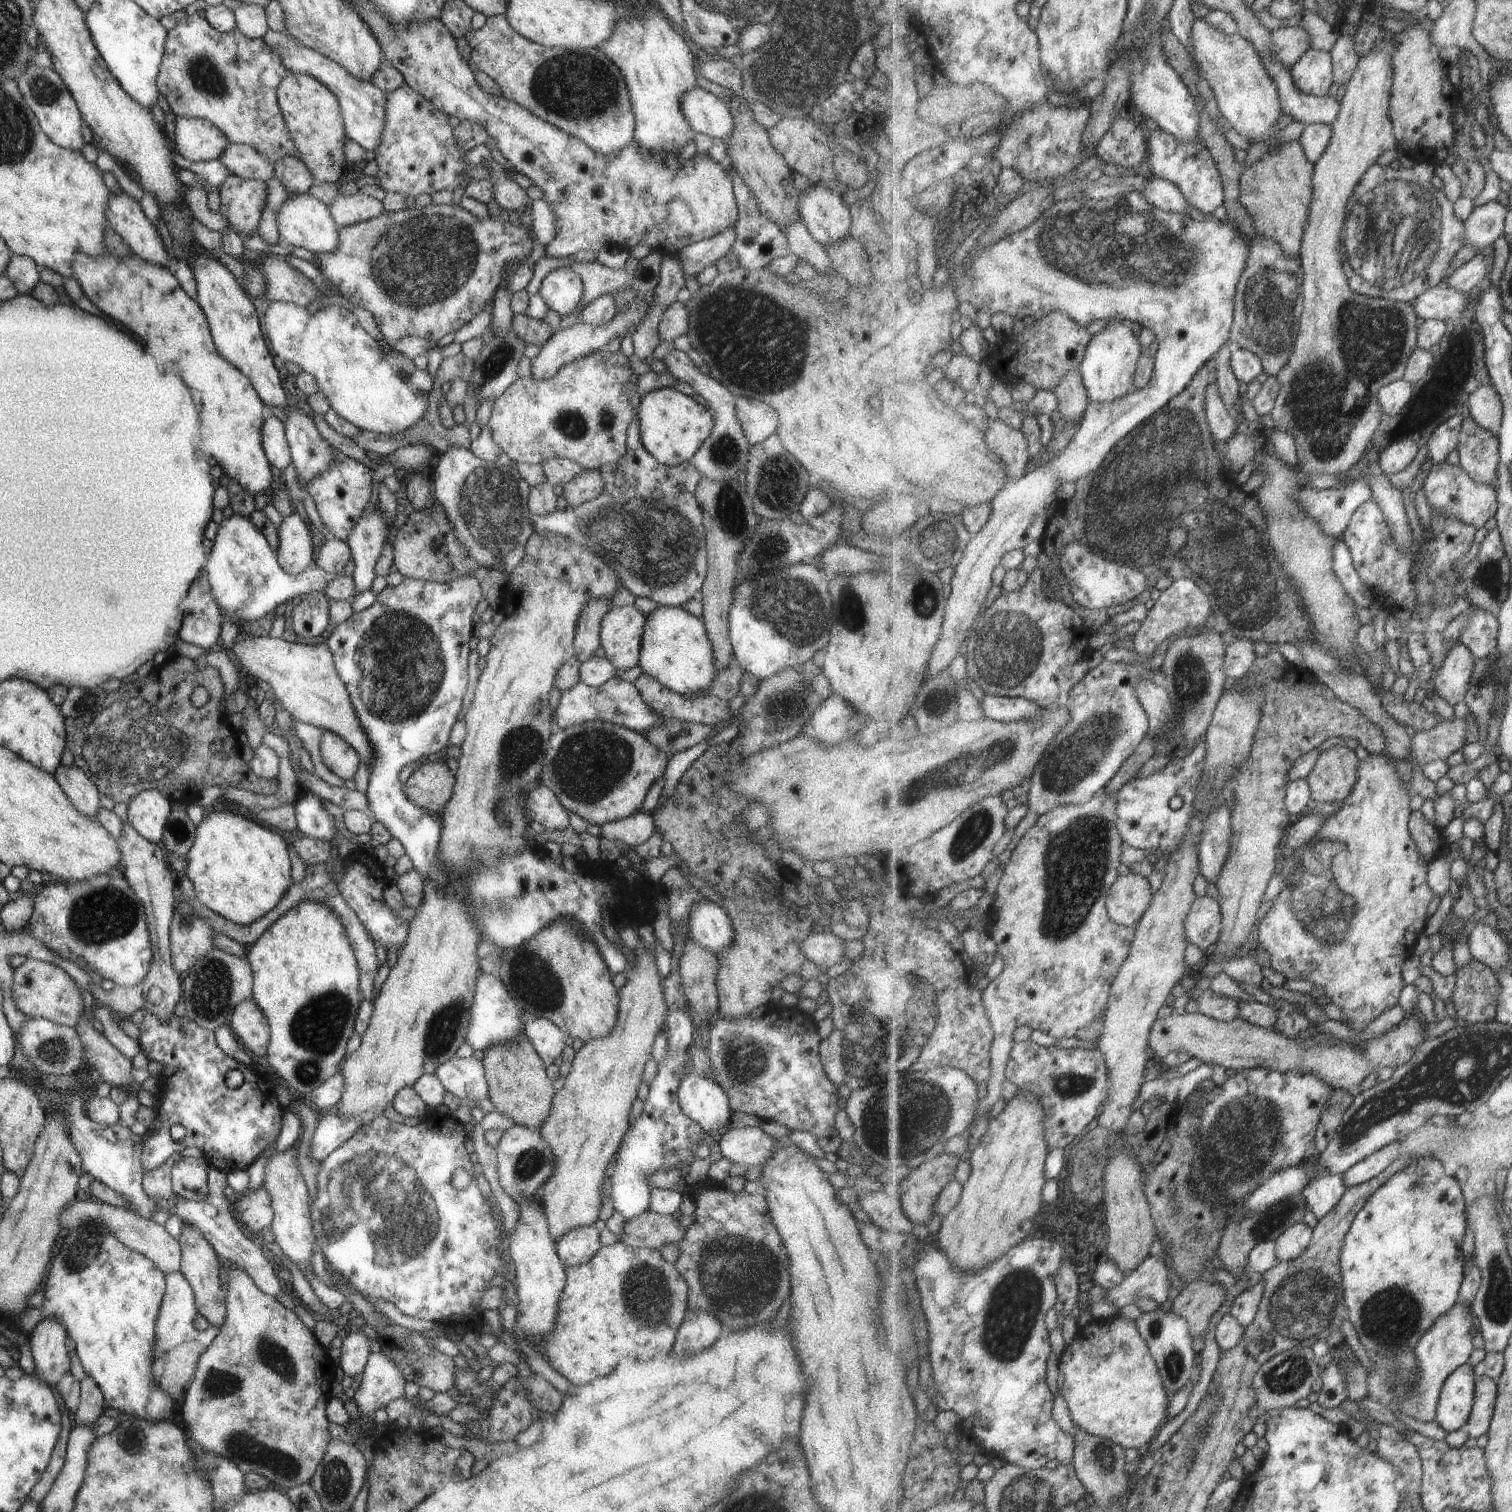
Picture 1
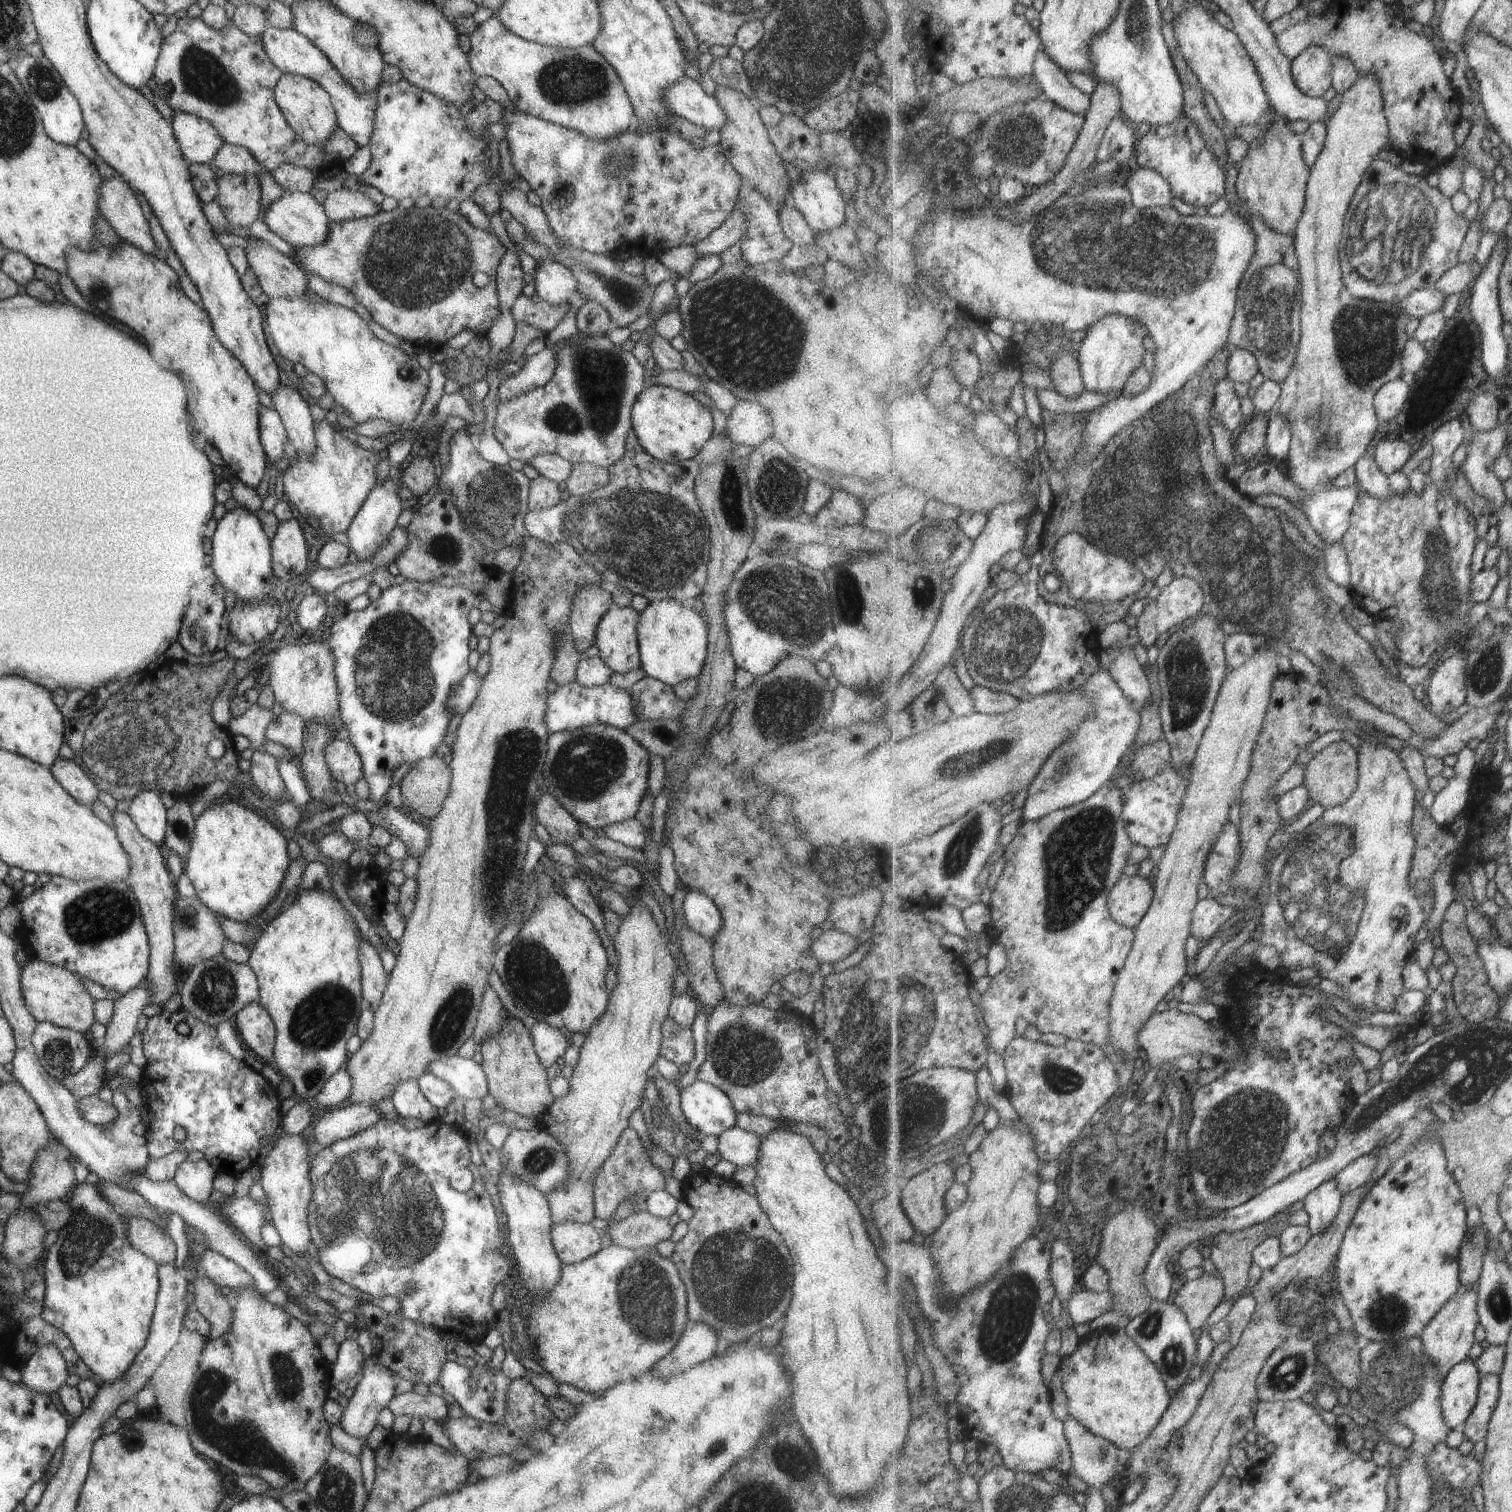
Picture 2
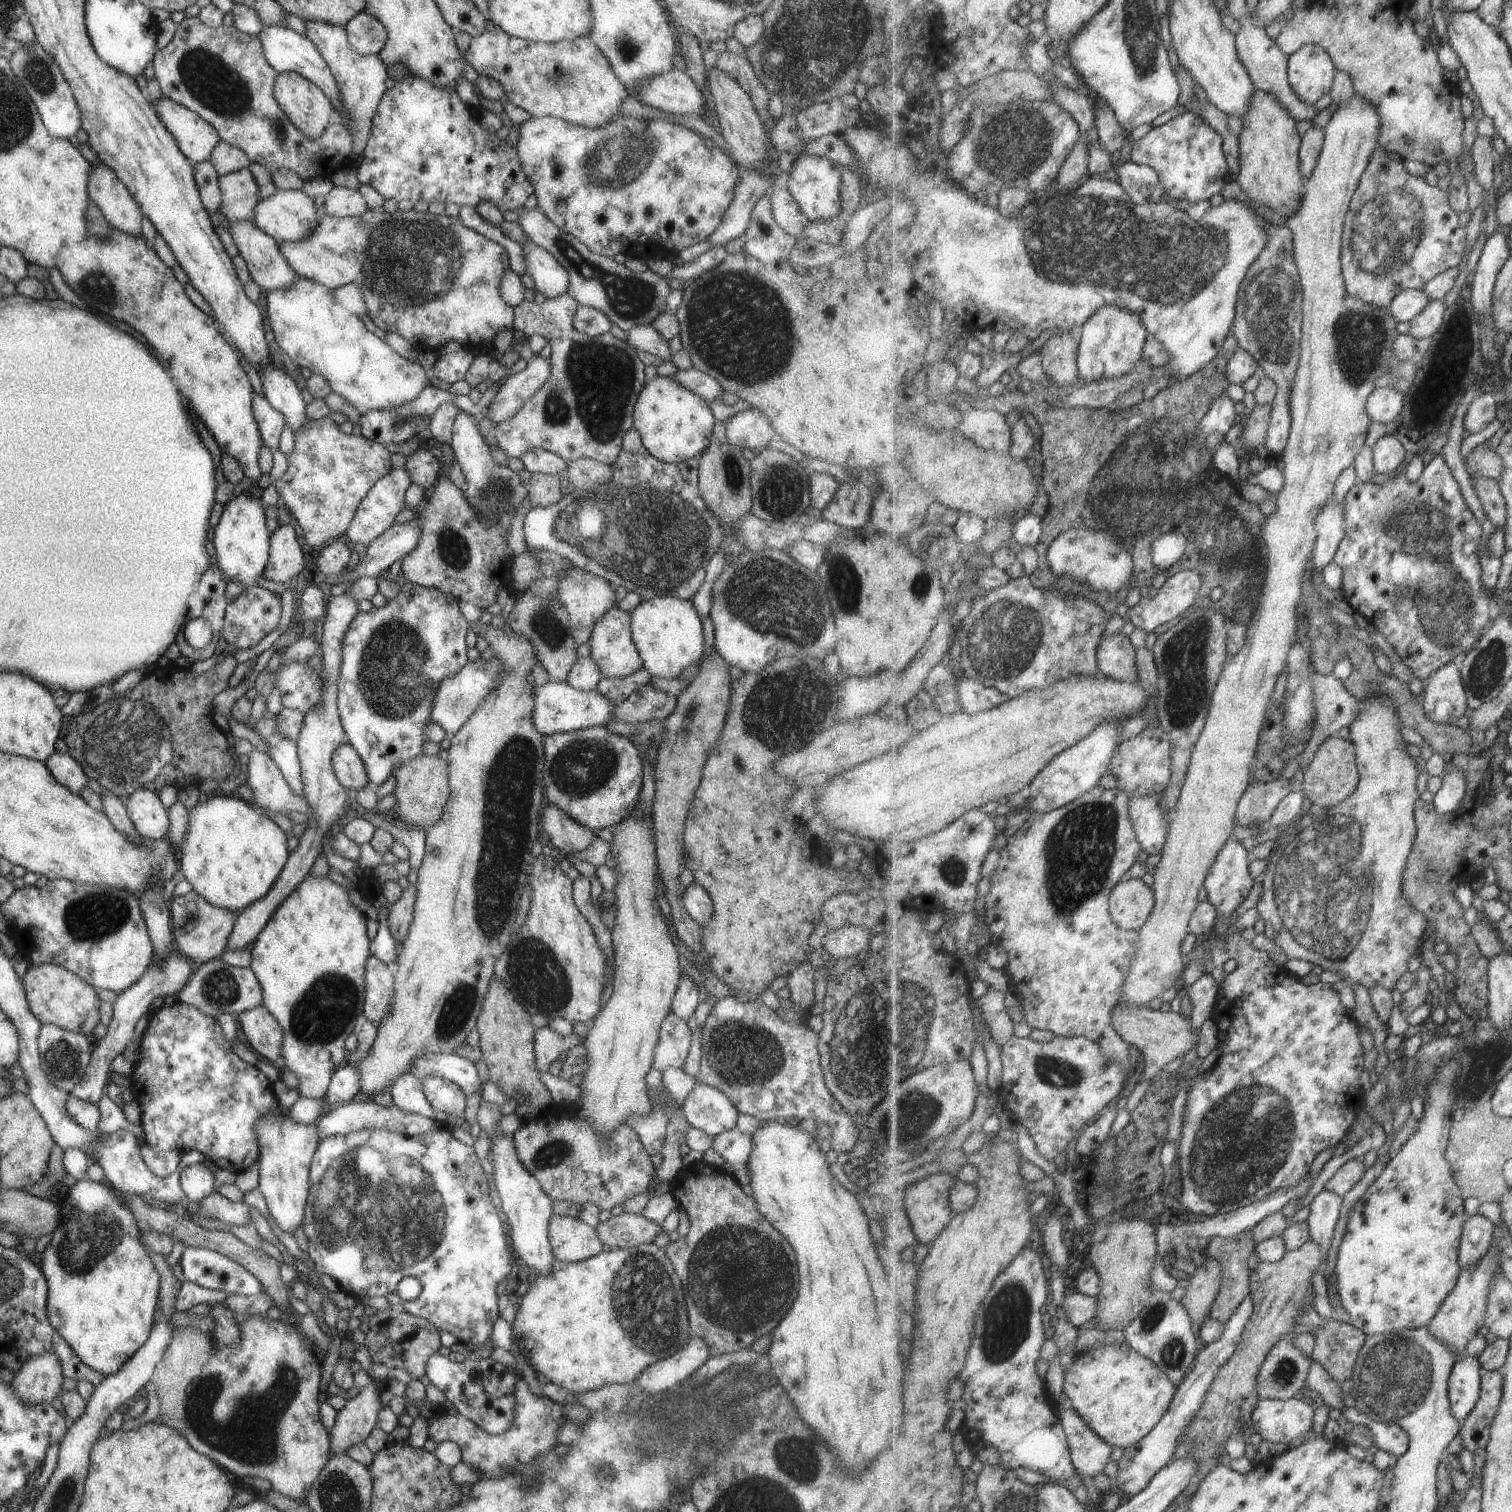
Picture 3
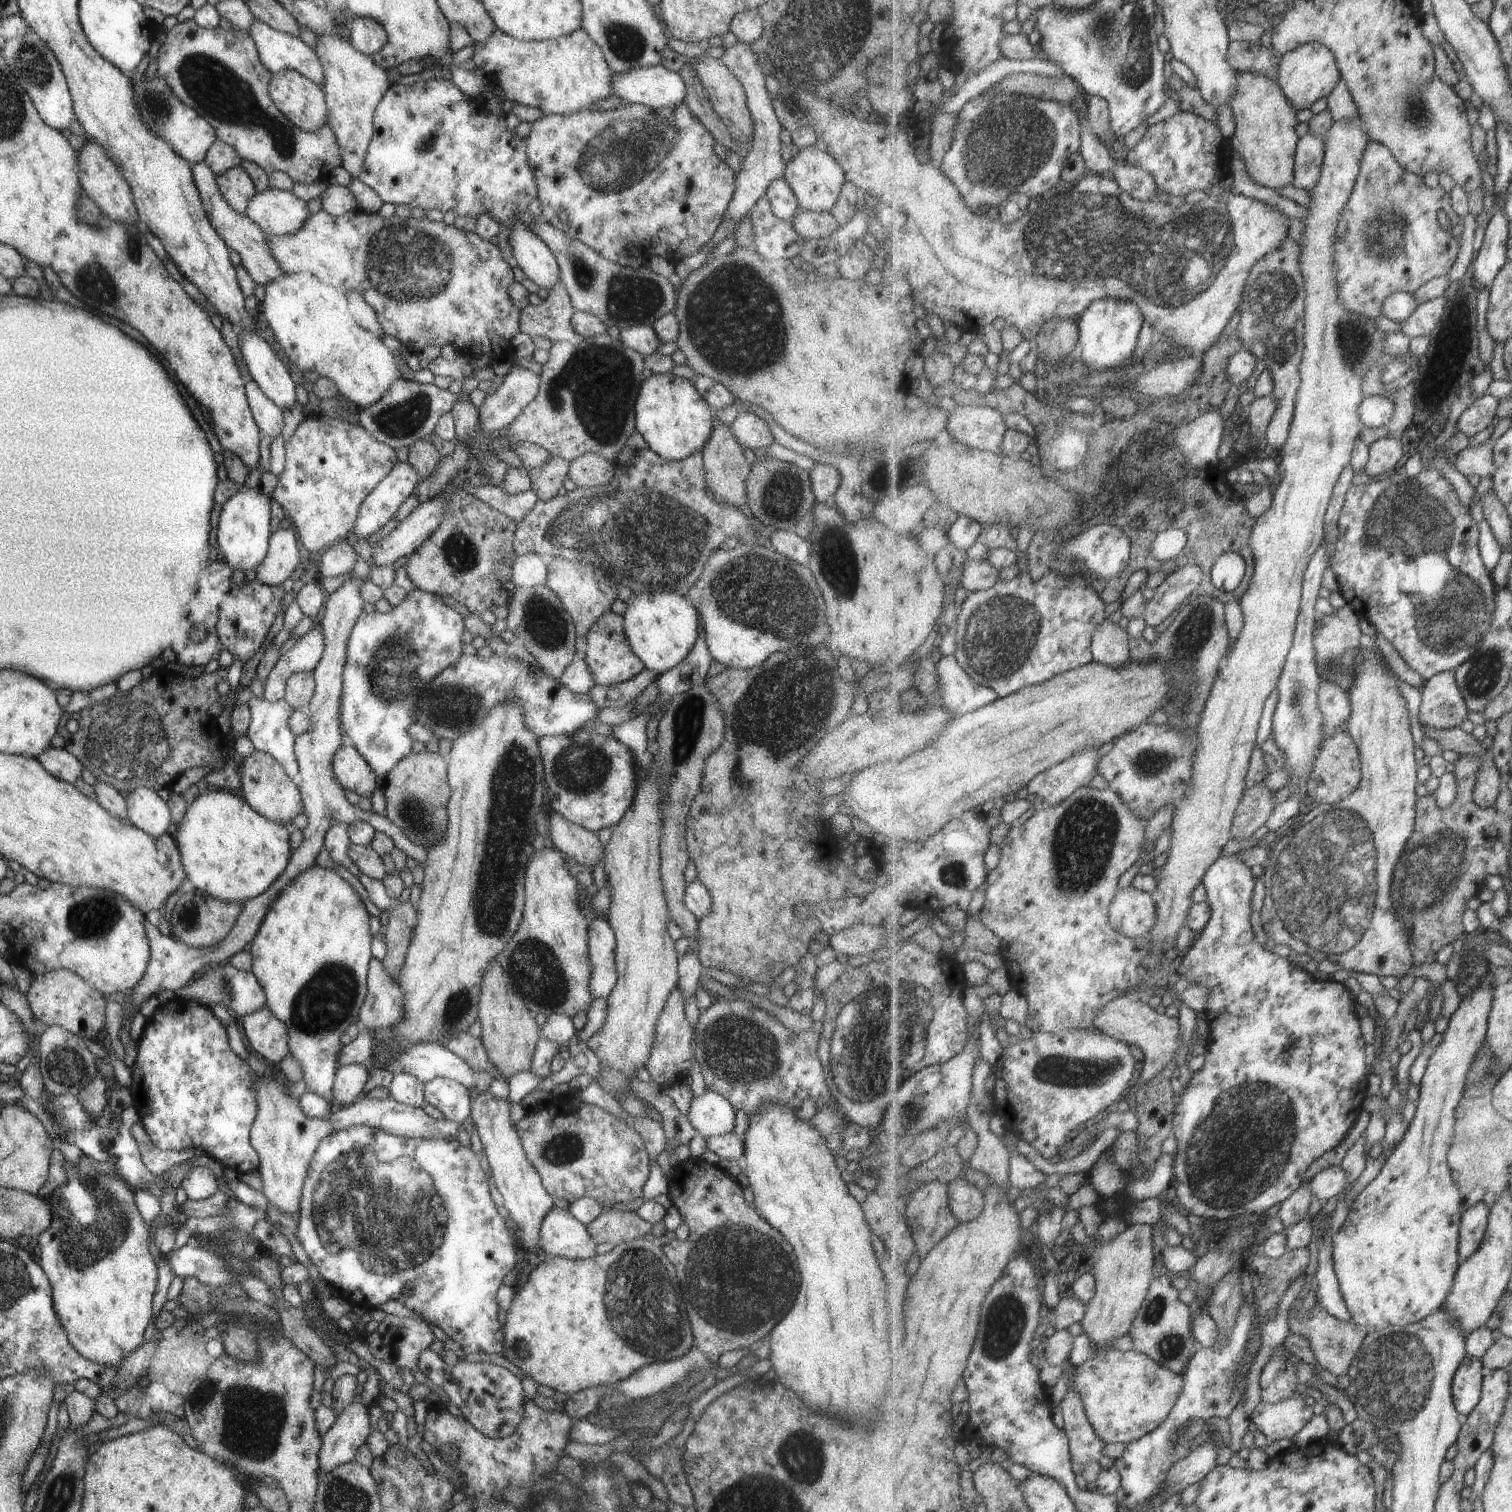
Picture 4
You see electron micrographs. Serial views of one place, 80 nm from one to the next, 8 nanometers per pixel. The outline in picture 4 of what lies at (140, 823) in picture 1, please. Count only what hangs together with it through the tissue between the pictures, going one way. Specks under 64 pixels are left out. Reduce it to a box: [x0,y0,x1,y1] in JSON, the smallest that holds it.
[124,787,171,837]

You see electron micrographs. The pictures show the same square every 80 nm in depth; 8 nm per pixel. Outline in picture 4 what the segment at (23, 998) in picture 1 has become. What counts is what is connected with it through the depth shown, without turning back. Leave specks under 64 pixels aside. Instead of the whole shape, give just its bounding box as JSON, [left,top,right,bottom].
[25,969,106,1040]

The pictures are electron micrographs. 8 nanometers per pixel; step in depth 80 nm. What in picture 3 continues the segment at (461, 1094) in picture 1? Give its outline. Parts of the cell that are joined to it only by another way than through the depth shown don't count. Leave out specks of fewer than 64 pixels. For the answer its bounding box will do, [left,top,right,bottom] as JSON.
[408,1053,481,1094]

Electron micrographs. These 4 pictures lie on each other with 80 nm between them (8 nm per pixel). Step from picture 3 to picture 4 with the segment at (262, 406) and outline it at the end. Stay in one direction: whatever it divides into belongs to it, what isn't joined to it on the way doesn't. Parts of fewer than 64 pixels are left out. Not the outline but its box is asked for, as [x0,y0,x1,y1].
[244,379,283,438]

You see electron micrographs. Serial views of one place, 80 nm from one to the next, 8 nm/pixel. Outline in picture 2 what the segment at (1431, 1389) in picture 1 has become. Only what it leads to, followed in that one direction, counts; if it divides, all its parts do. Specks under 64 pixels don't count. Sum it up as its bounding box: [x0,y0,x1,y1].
[1421,1285,1481,1381]

